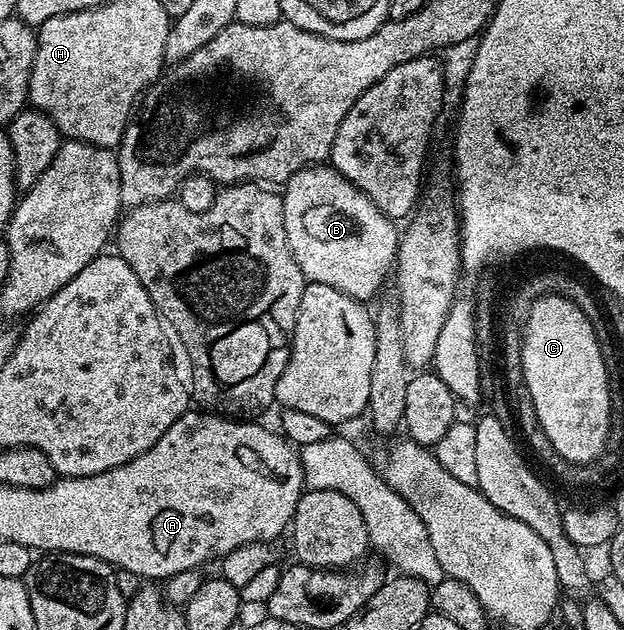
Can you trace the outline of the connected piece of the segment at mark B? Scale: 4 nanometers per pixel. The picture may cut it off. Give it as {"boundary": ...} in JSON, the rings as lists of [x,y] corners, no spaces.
{"boundary":[[[309,165],[303,167],[298,173],[291,175],[287,183],[283,184],[282,194],[284,197],[284,224],[286,225],[286,237],[288,238],[290,249],[294,253],[294,261],[302,269],[305,280],[309,283],[330,285],[330,289],[338,289],[350,297],[354,297],[361,301],[368,301],[368,298],[383,285],[384,278],[386,278],[387,275],[389,278],[389,276],[393,274],[396,261],[396,249],[398,246],[397,224],[376,208],[374,201],[366,192],[359,191],[342,172],[336,170],[336,168],[331,165]]]}

